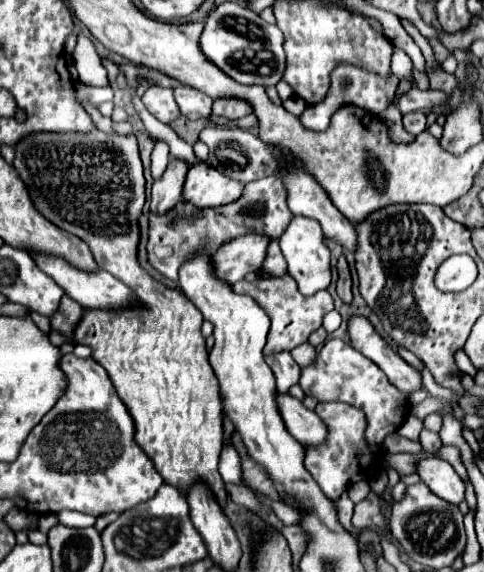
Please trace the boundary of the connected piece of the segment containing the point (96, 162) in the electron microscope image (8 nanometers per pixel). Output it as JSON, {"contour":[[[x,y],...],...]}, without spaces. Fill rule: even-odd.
{"contour":[[[95,130],[91,134],[31,134],[15,146],[13,166],[19,172],[23,184],[27,186],[35,208],[61,230],[77,234],[83,242],[87,242],[99,268],[117,276],[147,304],[141,310],[83,312],[81,306],[77,306],[77,302],[73,302],[65,294],[61,298],[59,310],[51,316],[51,328],[63,334],[69,342],[73,342],[73,326],[77,326],[79,322],[75,330],[77,344],[89,346],[93,350],[93,360],[107,370],[119,398],[123,400],[135,422],[135,442],[153,460],[165,484],[171,484],[183,490],[183,494],[187,494],[191,486],[201,482],[211,488],[221,508],[225,508],[227,490],[225,482],[217,472],[219,452],[223,446],[223,414],[219,384],[207,360],[205,340],[201,336],[203,316],[181,292],[151,280],[151,276],[137,262],[137,216],[141,214],[141,208],[145,204],[145,176],[135,136],[109,136],[101,130]]]}

